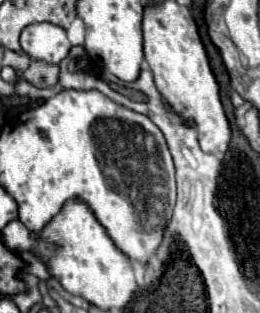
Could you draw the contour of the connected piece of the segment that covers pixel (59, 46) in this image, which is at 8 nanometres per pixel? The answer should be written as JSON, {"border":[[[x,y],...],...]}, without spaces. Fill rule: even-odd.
{"border":[[[50,22],[26,26],[22,30],[20,44],[32,60],[46,60],[52,64],[58,64],[62,58],[66,58],[72,46],[66,38],[66,32]]]}

